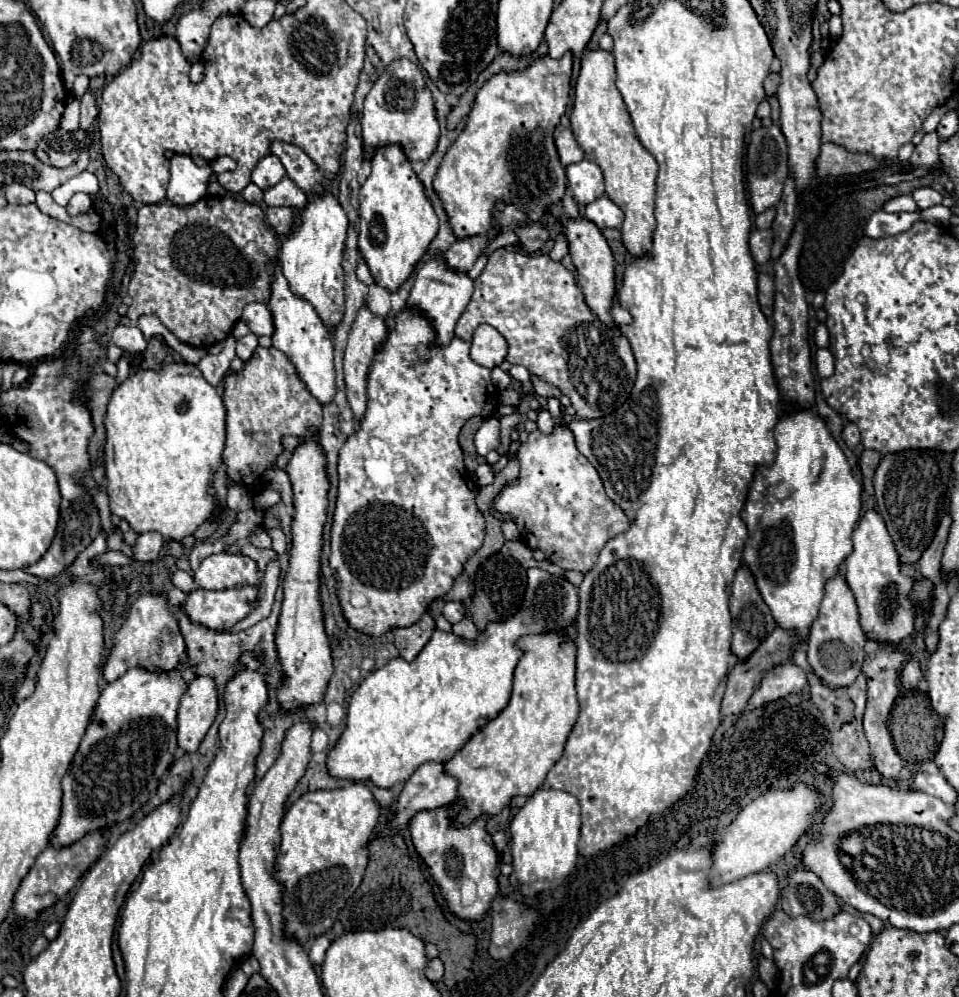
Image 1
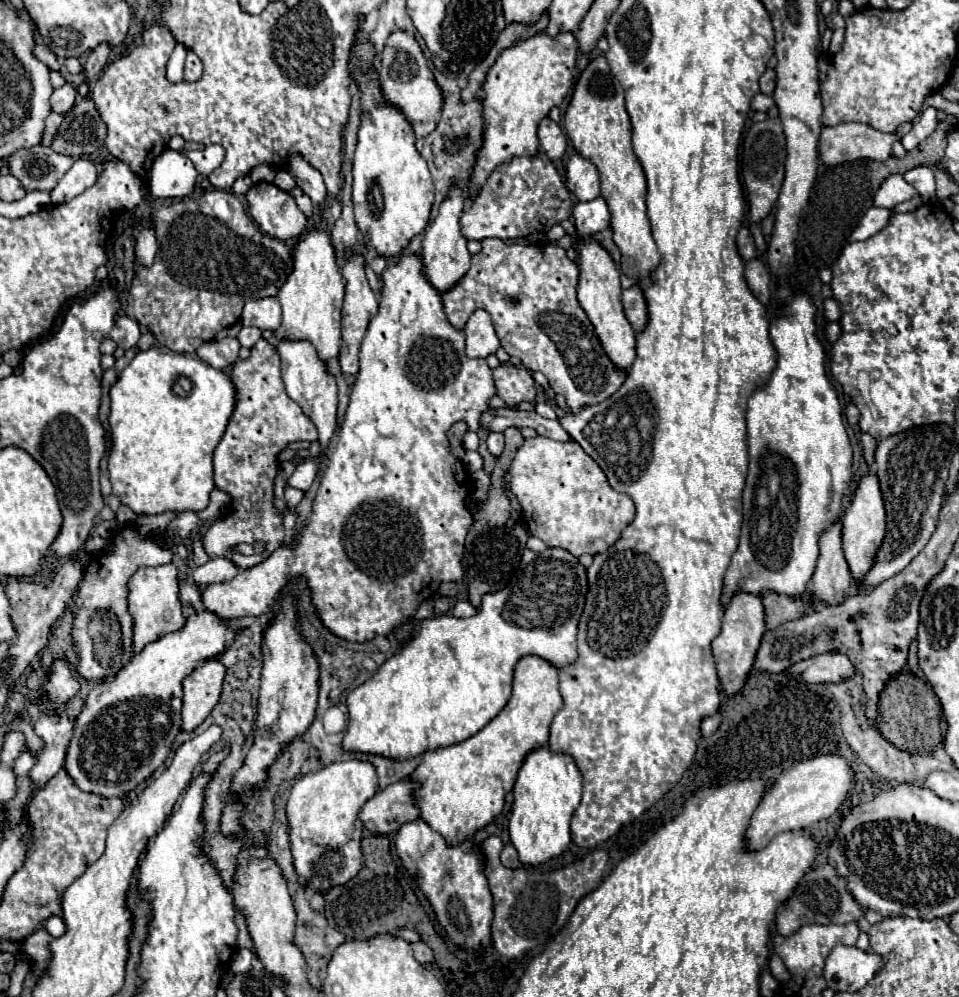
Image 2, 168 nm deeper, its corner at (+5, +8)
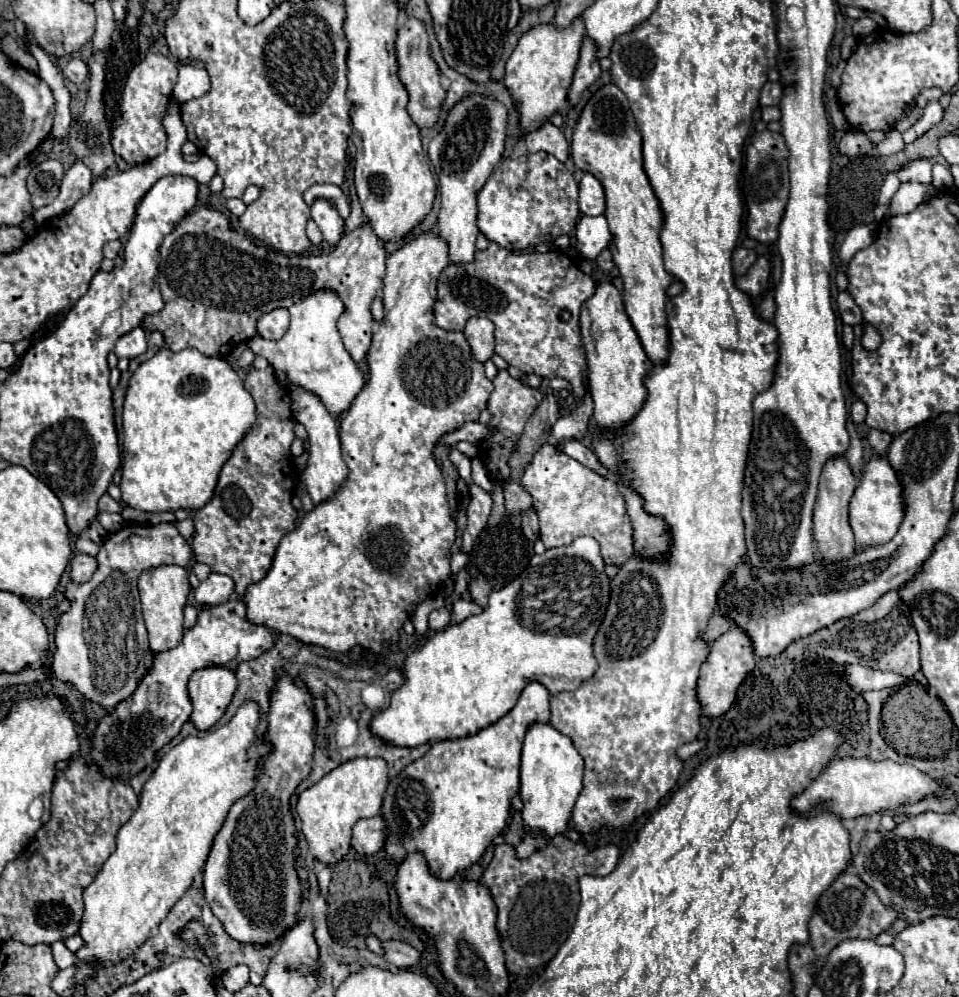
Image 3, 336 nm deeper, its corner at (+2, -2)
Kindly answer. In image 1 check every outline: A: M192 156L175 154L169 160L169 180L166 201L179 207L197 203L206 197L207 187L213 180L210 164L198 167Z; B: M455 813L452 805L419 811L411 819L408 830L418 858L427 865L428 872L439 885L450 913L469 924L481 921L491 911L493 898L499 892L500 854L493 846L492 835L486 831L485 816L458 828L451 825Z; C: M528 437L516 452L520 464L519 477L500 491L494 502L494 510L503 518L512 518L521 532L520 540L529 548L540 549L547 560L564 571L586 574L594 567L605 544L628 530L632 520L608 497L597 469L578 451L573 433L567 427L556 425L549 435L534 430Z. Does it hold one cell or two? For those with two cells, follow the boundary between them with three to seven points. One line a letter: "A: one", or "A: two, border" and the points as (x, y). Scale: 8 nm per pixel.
A: one
B: one
C: one

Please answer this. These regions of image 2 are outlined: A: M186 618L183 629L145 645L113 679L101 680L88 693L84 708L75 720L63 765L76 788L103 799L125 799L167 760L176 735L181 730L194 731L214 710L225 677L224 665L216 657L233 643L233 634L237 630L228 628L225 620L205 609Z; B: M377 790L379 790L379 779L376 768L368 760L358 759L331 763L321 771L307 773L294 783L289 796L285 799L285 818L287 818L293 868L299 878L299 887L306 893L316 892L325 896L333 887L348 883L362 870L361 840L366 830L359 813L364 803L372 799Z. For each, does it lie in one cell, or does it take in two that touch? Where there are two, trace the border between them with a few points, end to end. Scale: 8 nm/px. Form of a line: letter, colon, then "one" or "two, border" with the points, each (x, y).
A: two, border (215, 658), (208, 658), (200, 666), (194, 668), (181, 682), (181, 729)
B: one

